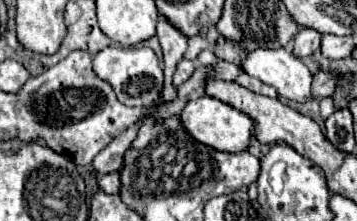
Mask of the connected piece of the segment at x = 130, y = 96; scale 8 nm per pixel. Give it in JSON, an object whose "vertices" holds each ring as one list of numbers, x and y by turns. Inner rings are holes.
{"vertices":[[105,47,93,59,95,73,109,81,117,99,129,107,149,107,157,101,163,89,163,69,153,49,149,47]]}

